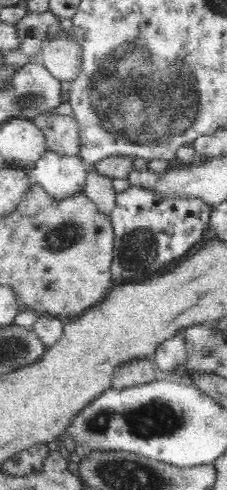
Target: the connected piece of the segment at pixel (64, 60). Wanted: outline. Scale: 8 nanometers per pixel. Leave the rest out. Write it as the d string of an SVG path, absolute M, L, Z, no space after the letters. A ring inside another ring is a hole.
M72 38L46 40L41 45L37 60L54 79L69 84L82 69L83 49Z

